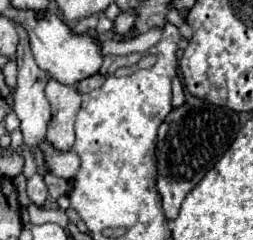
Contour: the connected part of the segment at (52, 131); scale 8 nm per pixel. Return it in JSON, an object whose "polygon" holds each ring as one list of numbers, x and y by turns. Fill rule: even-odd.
{"polygon":[[50,79,46,83,46,97,52,107,52,121,48,125,46,139,58,151,70,151,74,145,74,121,82,105,80,93,76,87,68,87,56,79]]}

